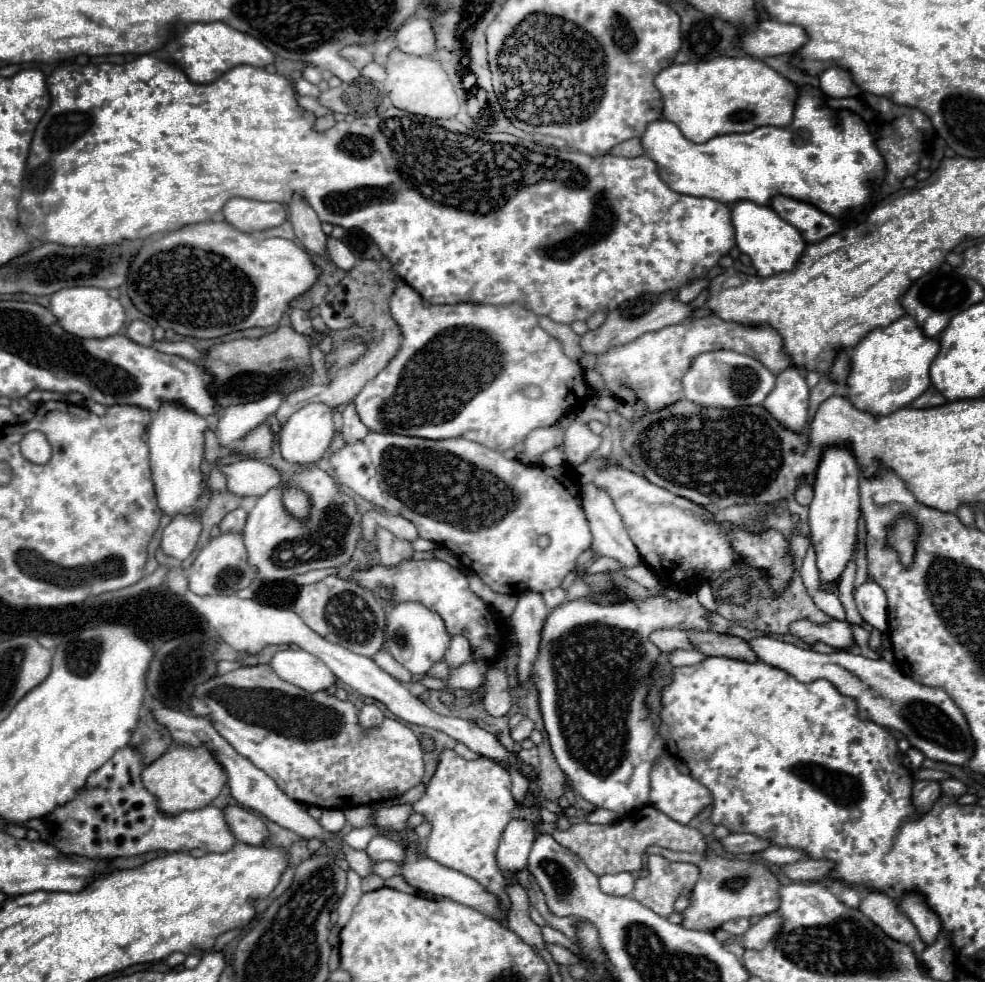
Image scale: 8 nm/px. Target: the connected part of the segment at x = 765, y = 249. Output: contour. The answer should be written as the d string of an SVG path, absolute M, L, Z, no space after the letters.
M739 201L731 207L733 227L735 227L735 239L741 253L751 257L751 263L761 277L769 277L781 271L791 271L797 265L797 259L801 259L801 251L805 251L807 243L803 241L801 233L783 221L771 207L755 205L753 201Z

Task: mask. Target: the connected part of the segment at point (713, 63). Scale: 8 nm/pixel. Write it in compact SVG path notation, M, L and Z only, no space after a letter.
M715 57L711 61L671 65L655 77L655 87L663 97L663 117L677 123L681 133L693 143L707 143L713 135L749 133L763 125L787 127L793 119L797 101L797 87L789 79L767 67L763 61L751 57Z

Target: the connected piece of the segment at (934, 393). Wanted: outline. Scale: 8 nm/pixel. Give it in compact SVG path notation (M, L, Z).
M929 387L923 395L919 395L911 407L915 409L925 409L925 407L937 407L937 405L943 405L945 403L945 397L935 389L935 387Z

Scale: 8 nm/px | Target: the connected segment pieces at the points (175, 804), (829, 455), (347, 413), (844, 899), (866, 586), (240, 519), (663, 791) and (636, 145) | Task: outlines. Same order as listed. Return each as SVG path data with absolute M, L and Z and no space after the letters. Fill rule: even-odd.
M173 747L155 763L147 765L141 773L141 779L143 787L155 797L159 811L167 817L175 817L183 811L197 811L207 807L221 793L227 775L205 747Z
M827 447L815 477L815 497L809 505L809 527L811 541L817 553L817 569L821 587L833 591L843 569L853 559L853 549L857 541L857 521L859 521L859 477L861 471L855 457L845 447Z
M347 405L341 415L343 415L343 429L341 429L343 441L349 445L349 443L359 443L361 439L365 439L369 429L359 421L359 417L355 413L355 407Z
M843 887L841 891L839 891L839 899L841 899L841 903L845 903L847 907L853 907L853 909L859 909L859 903L861 903L861 895L853 889L853 887Z
M867 581L855 589L855 603L865 623L883 633L887 631L887 599L875 581Z
M235 509L231 513L225 515L225 519L219 523L219 529L225 533L225 531L237 531L241 533L243 527L245 527L245 519L247 519L247 513L243 509Z
M665 755L659 757L651 769L651 805L671 817L677 823L689 823L703 807L711 803L711 793L695 781L691 775L683 775L677 771L677 767L667 765L665 767Z
M629 139L629 141L623 141L619 145L615 145L611 149L613 155L621 155L621 157L639 157L645 153L645 149L641 147L641 141L639 139Z

